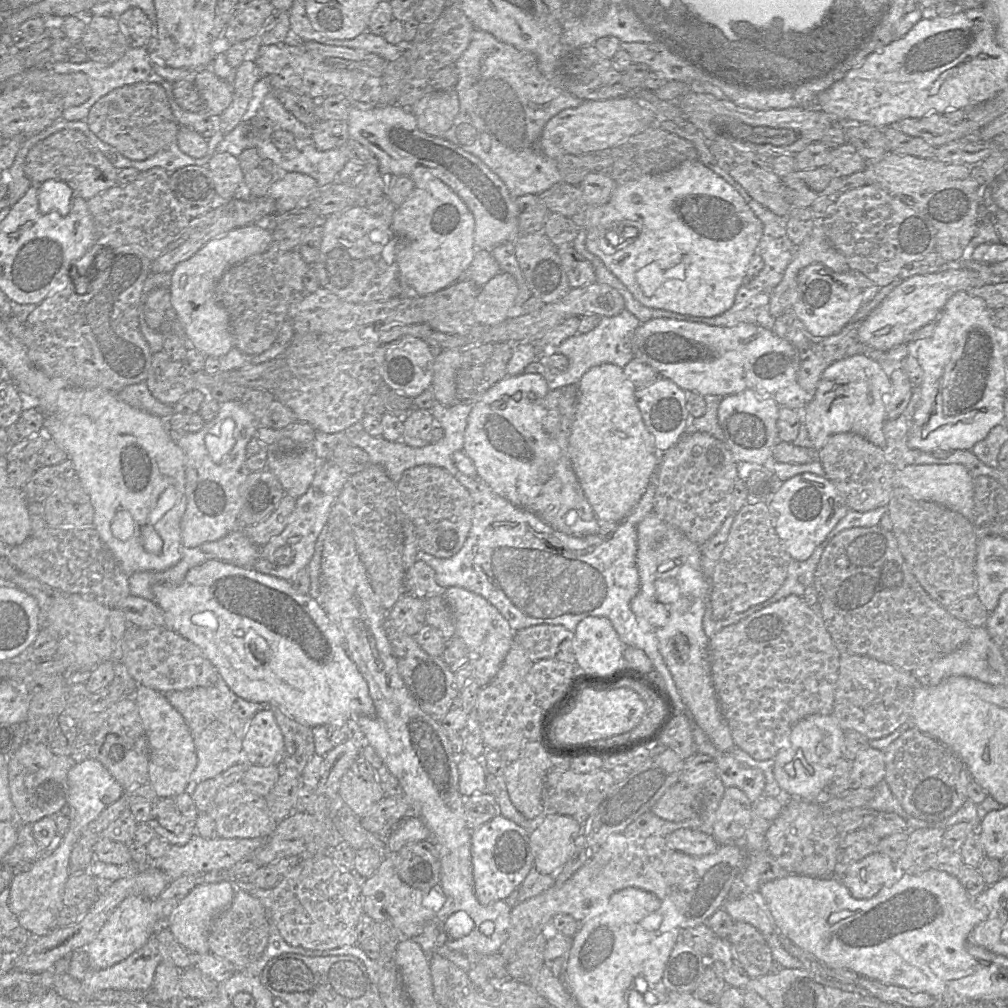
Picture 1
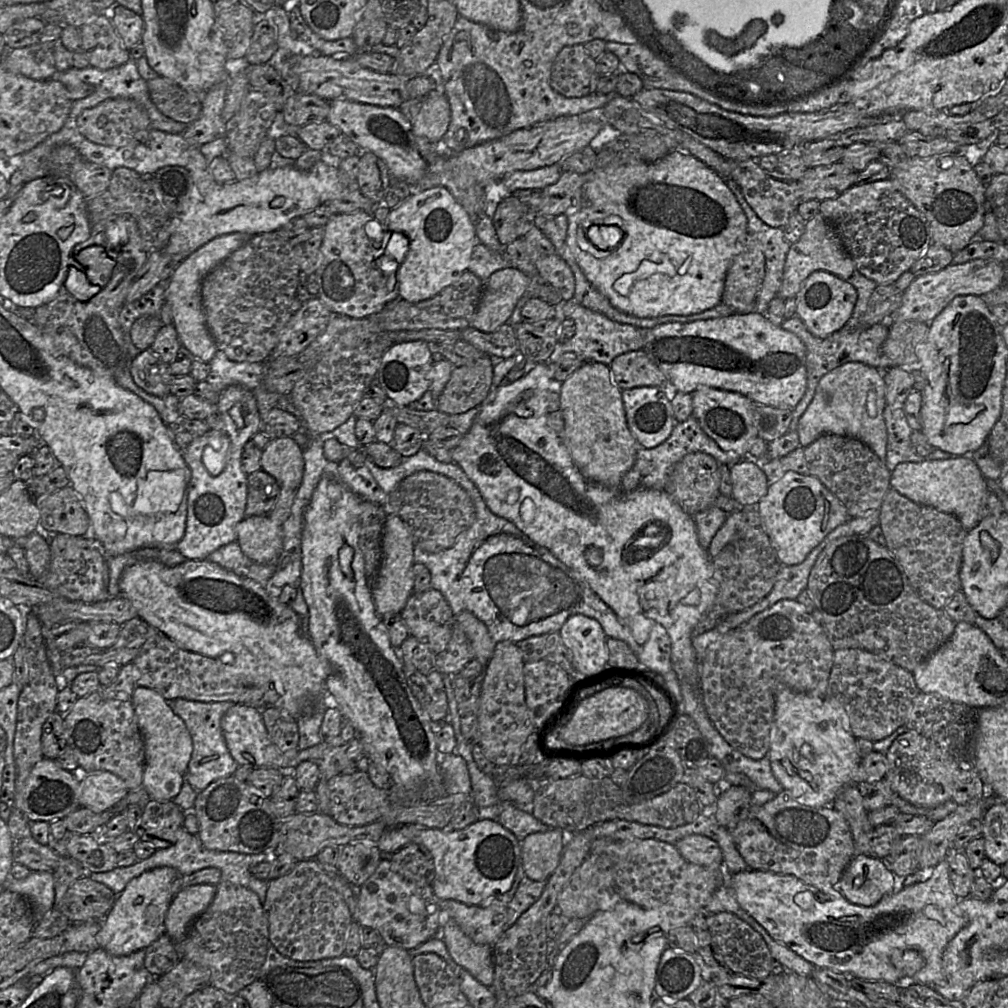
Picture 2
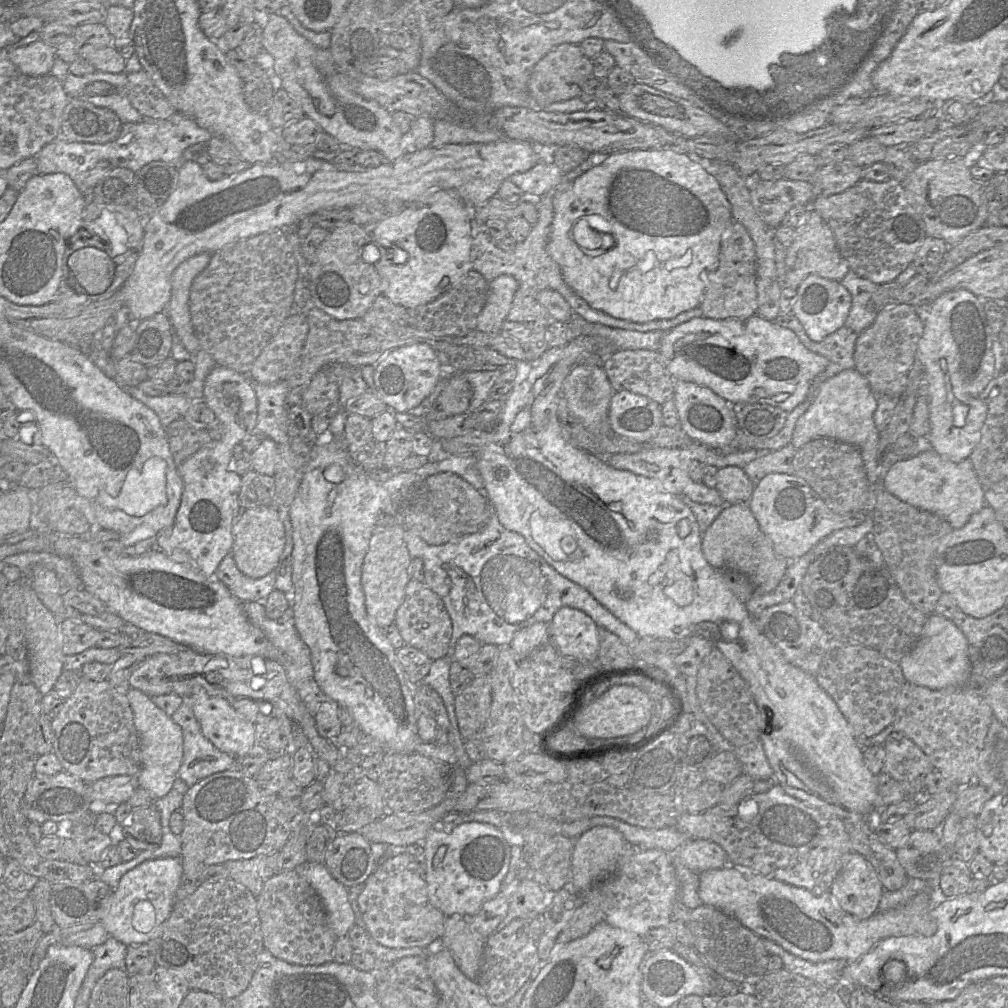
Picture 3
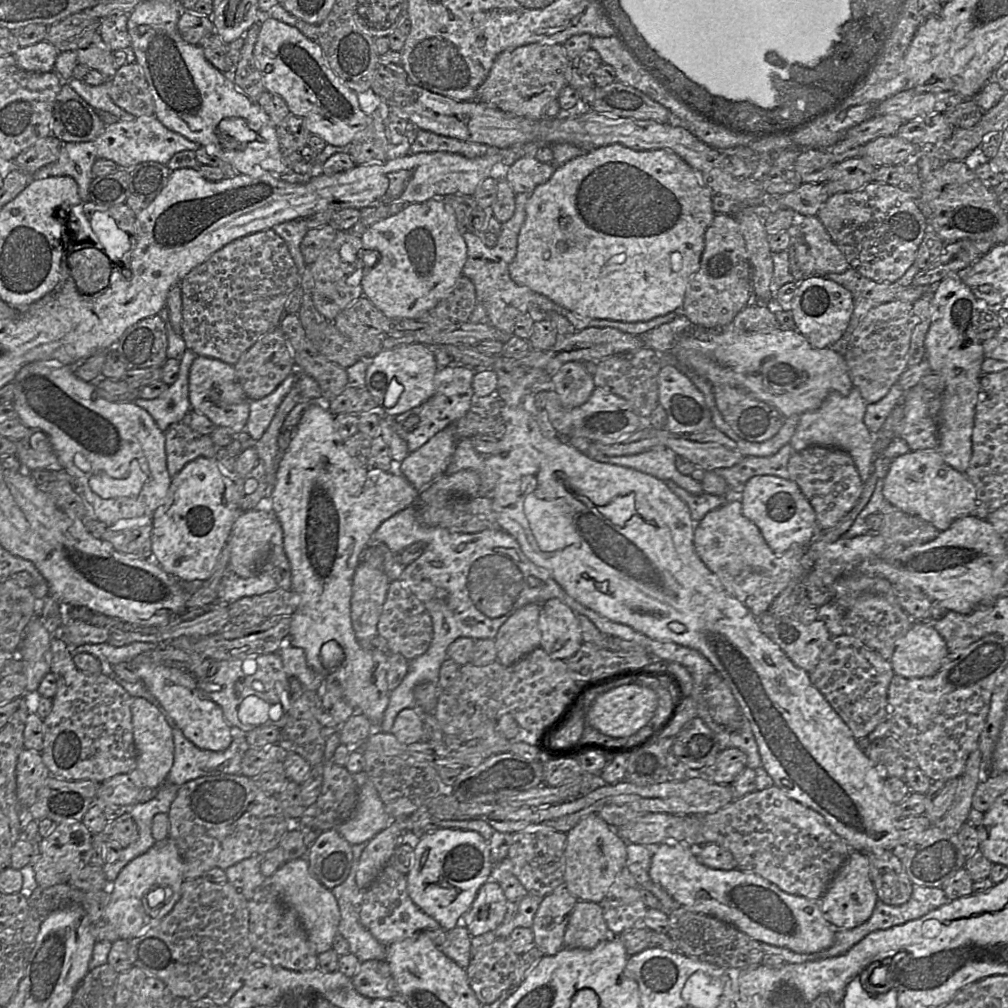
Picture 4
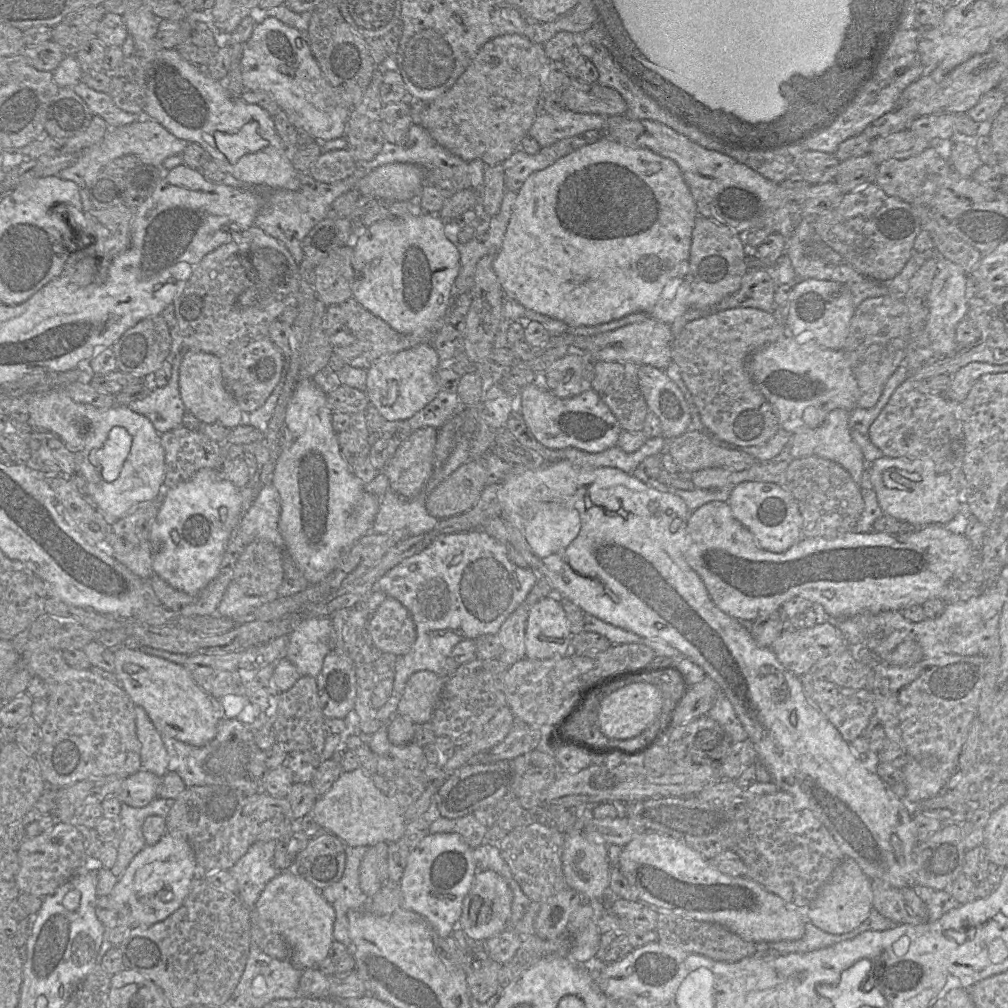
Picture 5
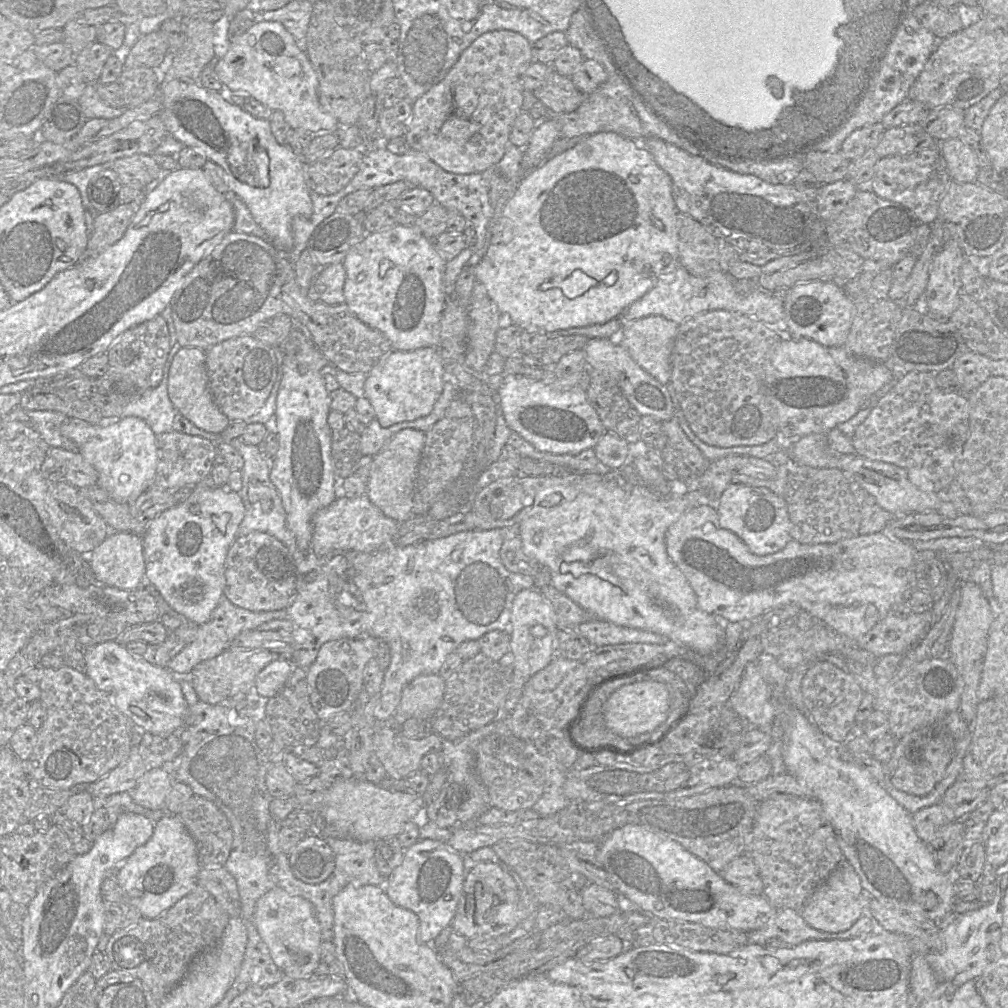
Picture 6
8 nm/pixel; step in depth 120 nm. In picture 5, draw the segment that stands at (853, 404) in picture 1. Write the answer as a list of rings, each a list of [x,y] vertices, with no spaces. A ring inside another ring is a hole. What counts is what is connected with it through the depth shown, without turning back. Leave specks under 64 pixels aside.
[[[837,408],[828,413],[825,420],[816,428],[802,430],[791,436],[790,453],[793,459],[807,456],[818,456],[836,462],[846,469],[853,481],[859,485],[864,470],[864,456],[859,445],[852,438],[849,426],[851,412]]]

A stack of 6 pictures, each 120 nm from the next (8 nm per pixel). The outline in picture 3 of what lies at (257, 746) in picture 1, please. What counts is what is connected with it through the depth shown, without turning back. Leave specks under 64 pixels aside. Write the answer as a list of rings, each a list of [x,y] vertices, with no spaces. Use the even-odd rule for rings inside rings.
[[[195,686],[193,693],[183,698],[191,705],[203,735],[222,752],[240,759],[256,744],[255,724],[244,719],[226,699],[208,695],[201,686]]]

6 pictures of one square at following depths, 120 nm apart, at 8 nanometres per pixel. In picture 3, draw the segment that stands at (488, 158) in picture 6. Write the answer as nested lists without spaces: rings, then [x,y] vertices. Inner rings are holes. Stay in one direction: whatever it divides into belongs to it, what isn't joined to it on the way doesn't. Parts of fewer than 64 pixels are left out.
[[[559,44],[533,67],[528,81],[528,89],[539,105],[572,99],[580,95],[585,82],[593,77],[592,70],[592,60],[583,54],[579,44]]]

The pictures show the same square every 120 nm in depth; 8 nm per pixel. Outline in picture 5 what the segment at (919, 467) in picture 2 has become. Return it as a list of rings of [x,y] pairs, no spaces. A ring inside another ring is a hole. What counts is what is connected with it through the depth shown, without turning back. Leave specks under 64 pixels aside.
[[[883,456],[871,462],[871,483],[884,514],[916,527],[958,519],[961,495],[949,472],[938,472],[931,459]]]

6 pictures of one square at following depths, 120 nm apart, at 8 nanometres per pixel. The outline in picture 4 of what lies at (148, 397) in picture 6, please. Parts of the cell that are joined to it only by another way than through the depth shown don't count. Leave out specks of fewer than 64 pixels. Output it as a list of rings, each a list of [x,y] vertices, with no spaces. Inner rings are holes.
[[[186,349],[180,360],[177,380],[154,399],[135,398],[133,403],[145,409],[164,432],[171,424],[182,422],[191,409],[189,401],[189,371],[198,355]]]

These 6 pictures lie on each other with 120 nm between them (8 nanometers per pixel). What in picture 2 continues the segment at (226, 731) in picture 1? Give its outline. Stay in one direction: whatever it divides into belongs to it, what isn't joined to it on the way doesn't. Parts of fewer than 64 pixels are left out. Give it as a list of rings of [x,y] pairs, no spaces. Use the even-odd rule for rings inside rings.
[[[176,698],[168,702],[174,713],[186,724],[192,738],[193,750],[185,775],[186,781],[179,794],[173,799],[174,803],[184,812],[189,812],[193,810],[198,792],[203,791],[217,779],[233,775],[239,766],[227,747],[221,728],[222,717],[235,703],[230,701],[200,702],[183,698]]]

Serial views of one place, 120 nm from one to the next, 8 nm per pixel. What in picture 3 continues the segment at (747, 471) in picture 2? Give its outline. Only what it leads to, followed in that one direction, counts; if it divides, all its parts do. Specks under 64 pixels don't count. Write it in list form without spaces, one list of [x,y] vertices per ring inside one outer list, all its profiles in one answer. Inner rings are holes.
[[[725,466],[717,471],[715,489],[725,503],[748,502],[754,487],[742,467]]]

